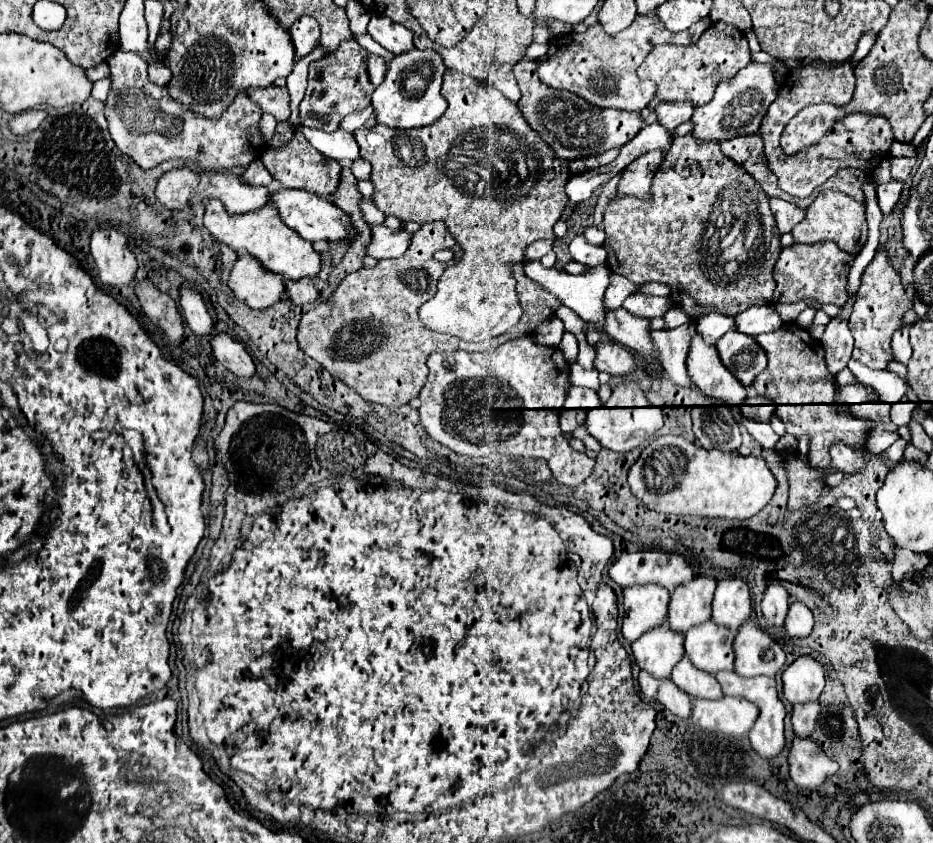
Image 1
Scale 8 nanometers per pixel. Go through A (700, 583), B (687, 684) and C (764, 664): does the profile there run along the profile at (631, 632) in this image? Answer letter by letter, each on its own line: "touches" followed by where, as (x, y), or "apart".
A: touches (667, 607)
B: apart
C: apart

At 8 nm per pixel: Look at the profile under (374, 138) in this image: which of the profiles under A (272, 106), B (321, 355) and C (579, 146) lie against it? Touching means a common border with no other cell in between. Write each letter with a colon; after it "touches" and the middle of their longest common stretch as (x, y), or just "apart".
A: apart
B: touches (441, 331)
C: touches (538, 134)

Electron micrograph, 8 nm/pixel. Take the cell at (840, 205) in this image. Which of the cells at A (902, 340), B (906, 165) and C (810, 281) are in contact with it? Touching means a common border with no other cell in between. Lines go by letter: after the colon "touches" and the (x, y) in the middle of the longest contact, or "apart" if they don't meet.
A: apart
B: apart
C: touches (827, 240)

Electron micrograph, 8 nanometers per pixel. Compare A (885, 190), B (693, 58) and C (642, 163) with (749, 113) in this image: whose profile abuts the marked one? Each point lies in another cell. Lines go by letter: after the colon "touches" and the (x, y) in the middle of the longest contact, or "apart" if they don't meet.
A: apart
B: touches (731, 77)
C: apart

